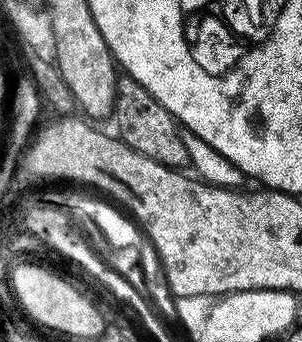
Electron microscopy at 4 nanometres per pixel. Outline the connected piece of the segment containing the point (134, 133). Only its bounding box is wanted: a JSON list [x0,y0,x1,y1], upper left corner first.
[113,78,188,170]

